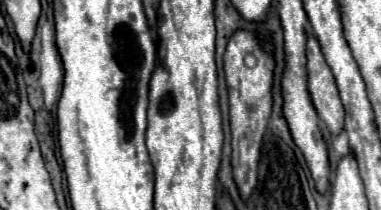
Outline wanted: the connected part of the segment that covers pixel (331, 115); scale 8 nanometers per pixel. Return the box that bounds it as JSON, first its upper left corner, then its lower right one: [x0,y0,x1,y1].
[306,34,344,136]

